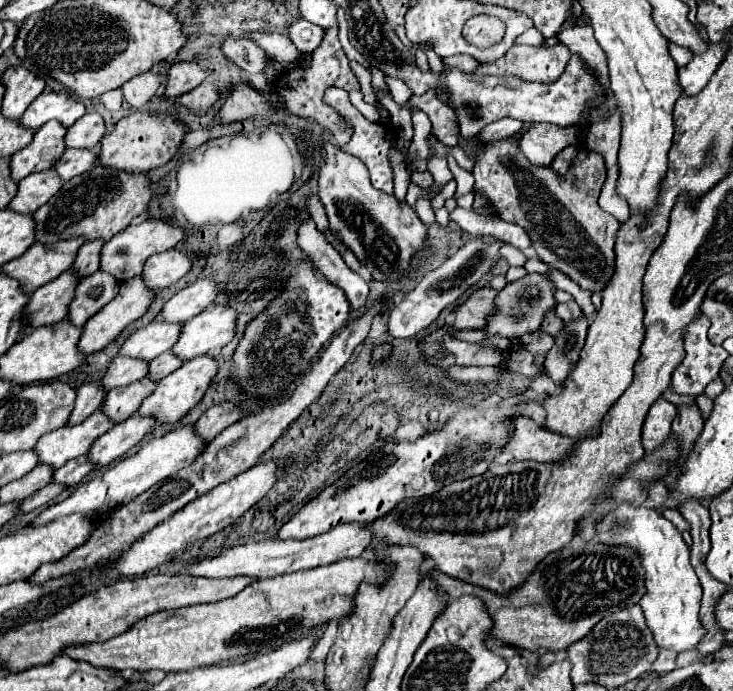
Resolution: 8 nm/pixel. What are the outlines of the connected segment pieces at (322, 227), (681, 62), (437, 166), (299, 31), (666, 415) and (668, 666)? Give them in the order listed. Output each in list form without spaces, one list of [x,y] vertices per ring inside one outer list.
[[[310,195],[308,197],[308,211],[319,231],[323,232],[329,227],[325,208],[317,196]]]
[[[669,41],[669,51],[678,67],[686,66],[693,58],[693,53],[689,49],[678,46],[672,41]]]
[[[438,156],[432,158],[428,162],[428,172],[432,174],[432,178],[436,182],[450,182],[450,180],[454,180],[454,174],[450,172],[450,168],[446,164],[446,158],[438,158]]]
[[[308,20],[294,22],[288,30],[290,30],[290,40],[294,44],[298,44],[300,52],[304,52],[304,54],[312,54],[318,48],[318,44],[322,42],[322,34],[324,34],[322,28],[310,24]]]
[[[658,398],[652,404],[652,408],[646,414],[644,426],[642,426],[642,446],[646,452],[656,450],[660,442],[668,438],[674,416],[676,416],[676,406],[666,402],[664,398]]]
[[[660,650],[660,654],[658,654],[658,658],[656,658],[656,662],[652,664],[652,668],[650,668],[650,672],[654,672],[654,674],[668,674],[668,672],[672,672],[676,668],[676,652],[670,652],[670,650]]]

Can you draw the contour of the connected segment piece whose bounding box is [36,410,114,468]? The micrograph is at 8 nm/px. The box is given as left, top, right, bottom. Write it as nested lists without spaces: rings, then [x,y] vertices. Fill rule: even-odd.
[[[96,410],[82,424],[76,426],[66,424],[54,432],[44,434],[36,444],[40,464],[50,464],[54,468],[60,468],[64,466],[64,462],[88,454],[92,442],[96,442],[96,438],[100,438],[112,426],[114,426],[112,420],[102,410]]]

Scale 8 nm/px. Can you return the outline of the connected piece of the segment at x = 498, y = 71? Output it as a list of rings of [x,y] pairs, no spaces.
[[[558,42],[552,48],[513,45],[506,56],[498,58],[496,62],[482,64],[474,72],[478,76],[484,76],[484,74],[494,74],[494,76],[516,74],[528,82],[552,84],[564,74],[568,60],[570,60],[568,48],[562,42]]]

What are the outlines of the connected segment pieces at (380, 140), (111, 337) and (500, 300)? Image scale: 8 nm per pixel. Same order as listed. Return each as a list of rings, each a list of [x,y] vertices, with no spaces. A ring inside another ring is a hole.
[[[328,88],[326,90],[326,96],[324,100],[336,108],[340,114],[344,114],[344,118],[354,126],[354,134],[352,134],[352,140],[348,144],[342,146],[344,152],[360,158],[364,162],[364,166],[368,168],[370,172],[370,180],[372,180],[372,186],[378,188],[378,190],[384,190],[388,194],[392,194],[392,168],[390,168],[390,162],[388,162],[388,150],[394,146],[394,136],[390,132],[388,126],[380,126],[380,124],[372,124],[368,122],[348,100],[348,92],[340,90],[340,88]]]
[[[136,276],[136,278],[130,278],[128,282],[122,282],[118,296],[110,304],[106,304],[96,316],[92,316],[90,322],[84,324],[84,332],[82,332],[82,338],[80,338],[80,352],[82,354],[94,354],[98,350],[104,350],[110,342],[114,342],[118,338],[118,334],[128,324],[132,324],[134,320],[138,320],[140,316],[146,314],[154,296],[156,296],[156,292],[148,290],[148,286],[144,286],[142,276]]]
[[[528,274],[526,278],[508,284],[496,296],[496,316],[490,318],[488,326],[484,328],[486,334],[502,334],[506,338],[520,338],[532,330],[538,330],[542,324],[544,314],[554,306],[554,284],[540,274]]]

